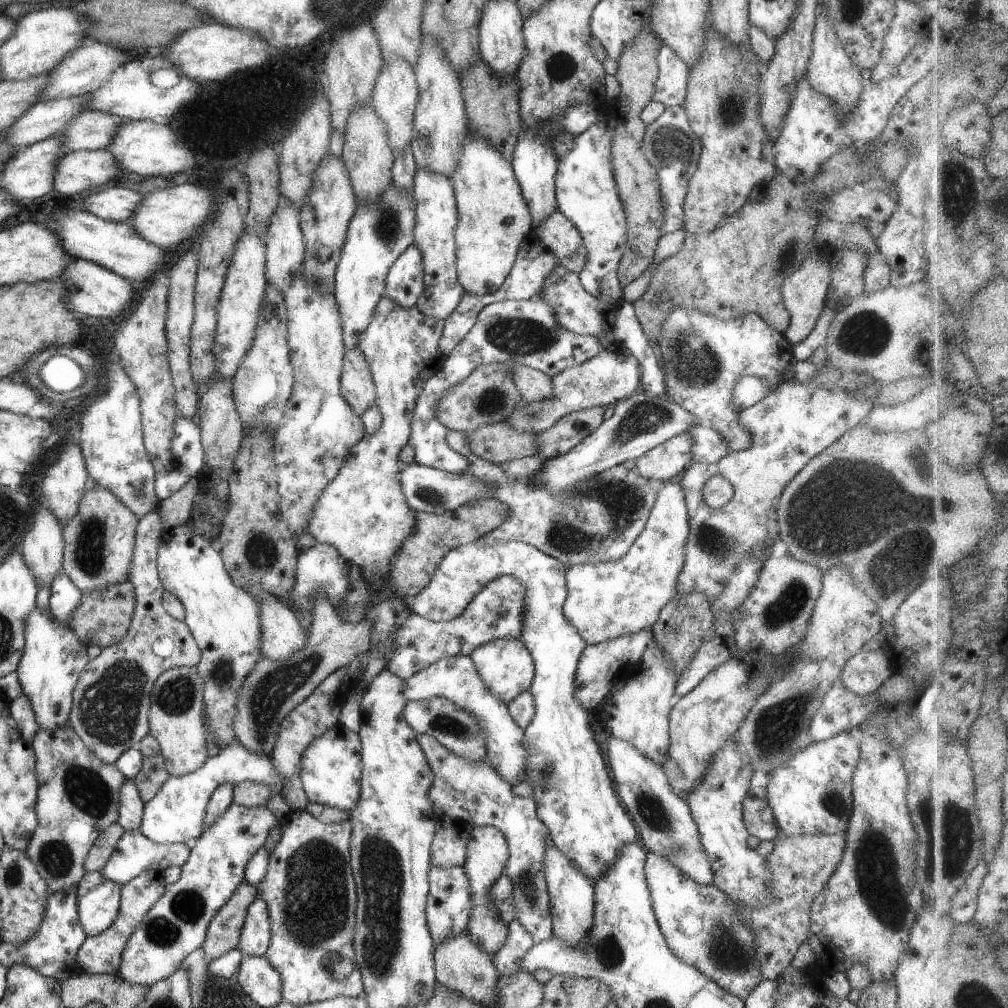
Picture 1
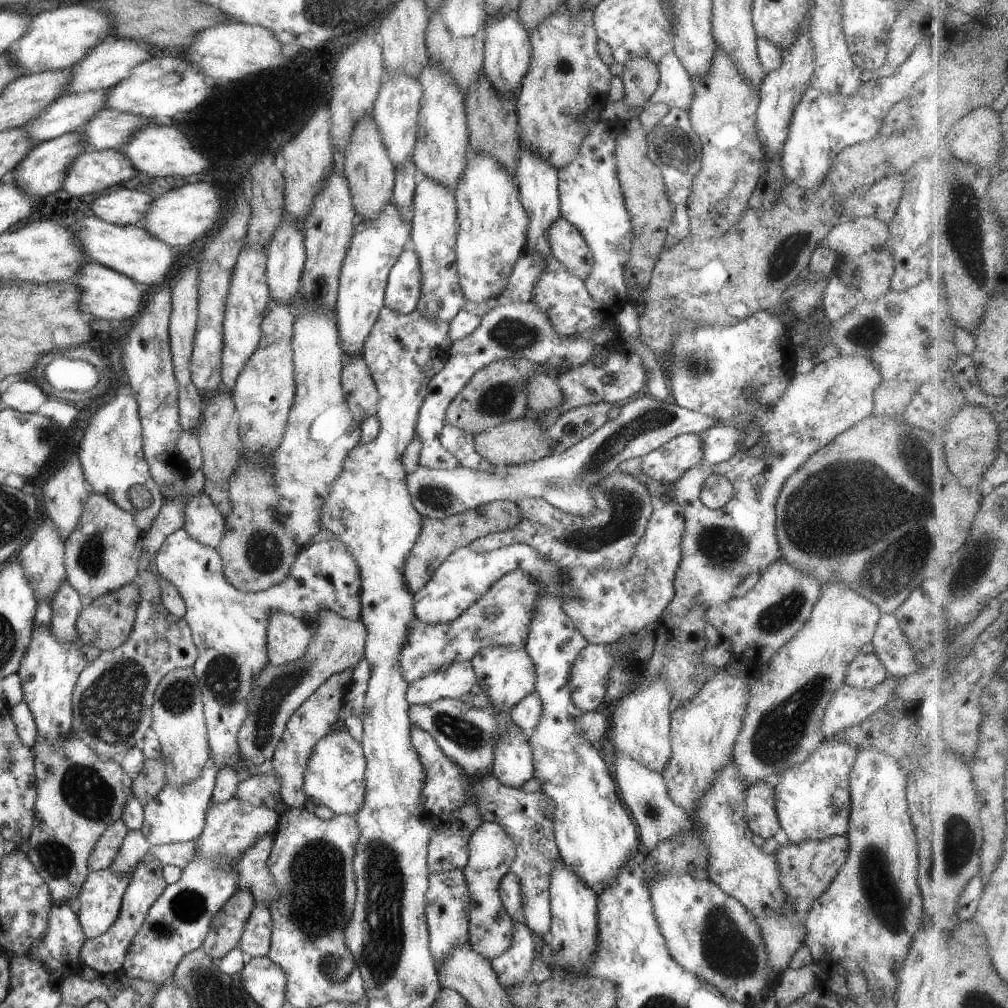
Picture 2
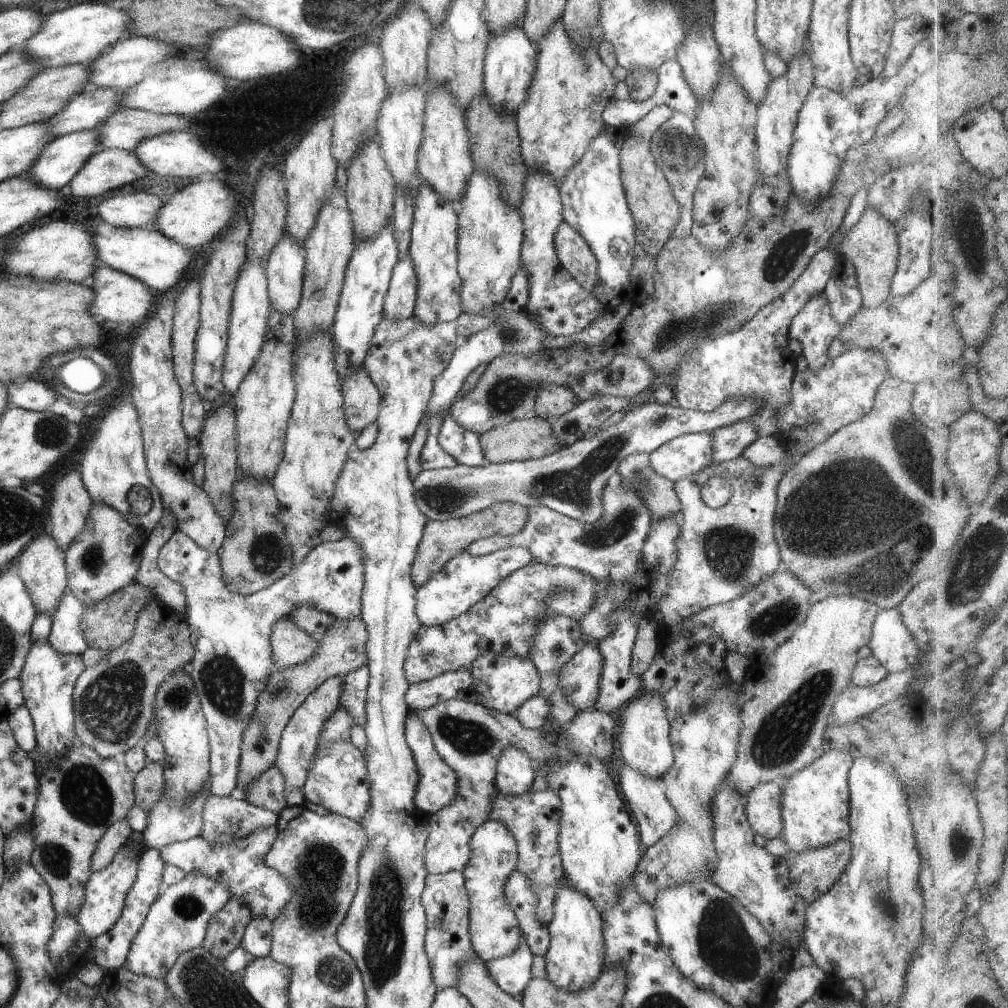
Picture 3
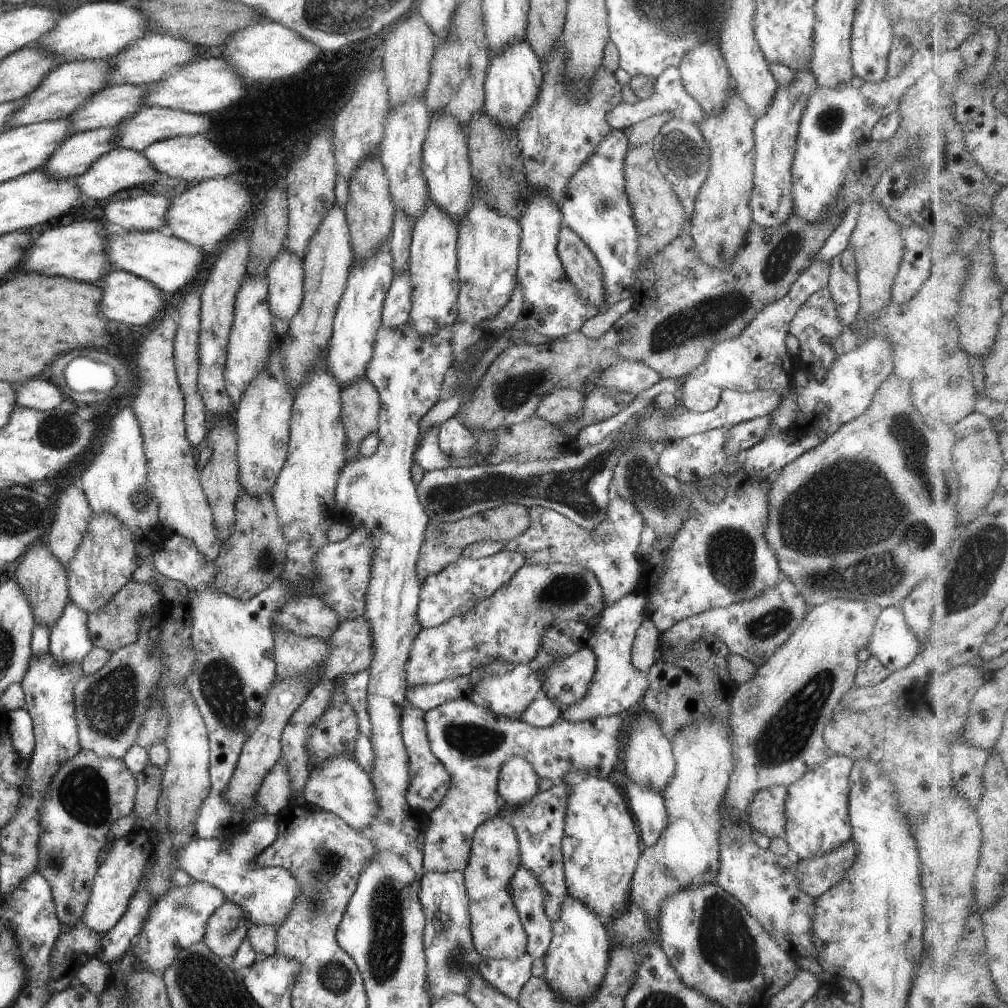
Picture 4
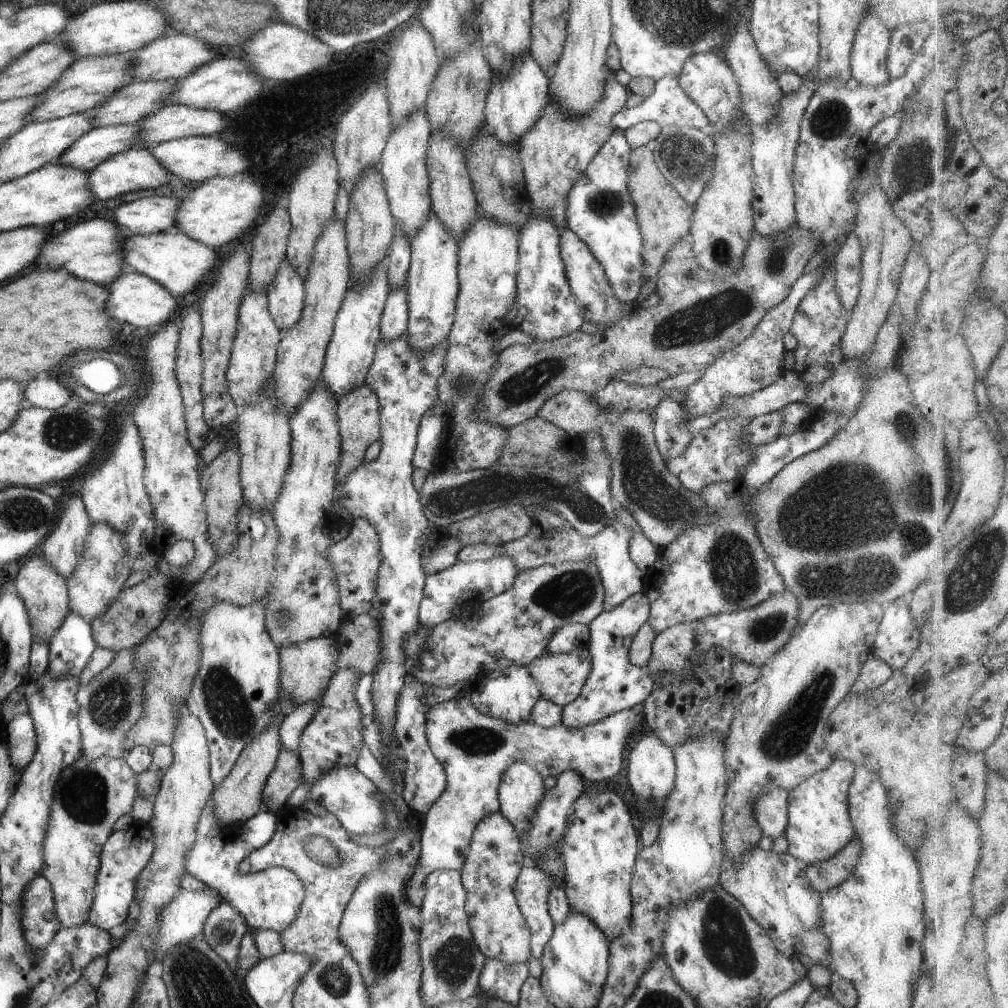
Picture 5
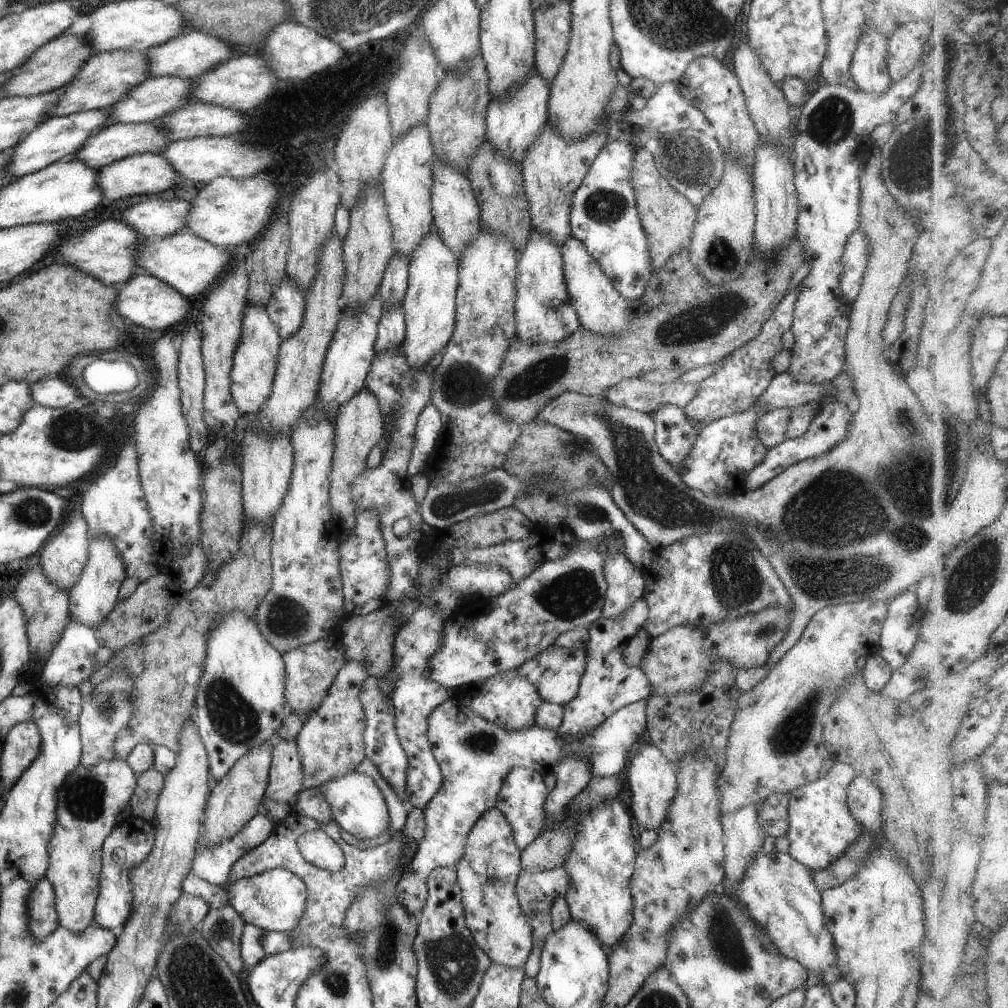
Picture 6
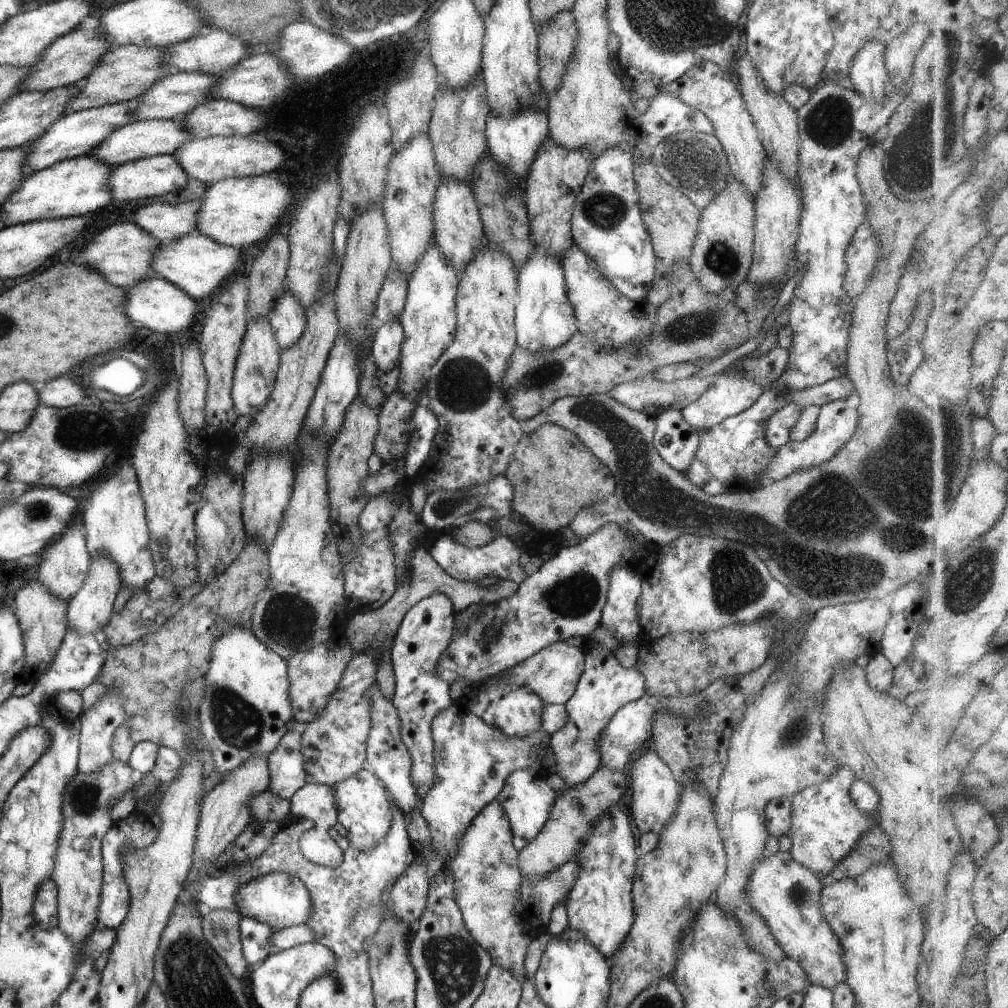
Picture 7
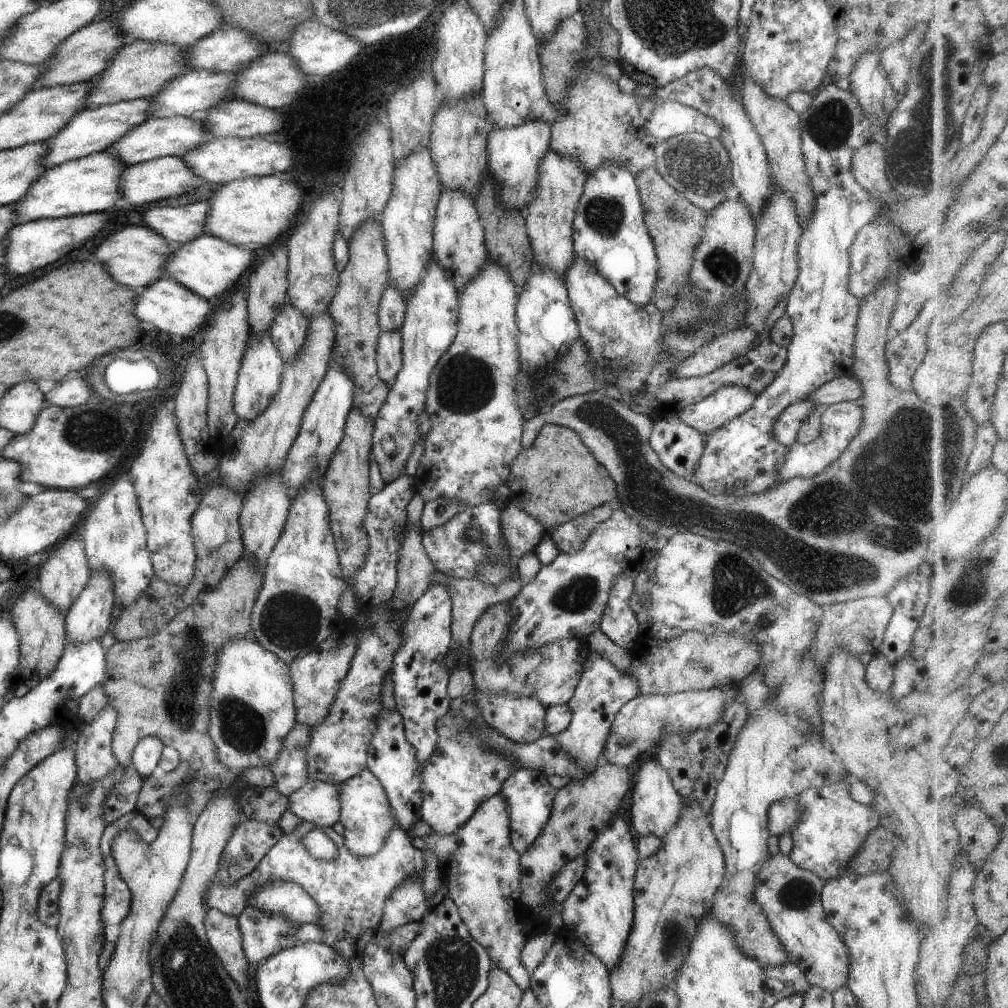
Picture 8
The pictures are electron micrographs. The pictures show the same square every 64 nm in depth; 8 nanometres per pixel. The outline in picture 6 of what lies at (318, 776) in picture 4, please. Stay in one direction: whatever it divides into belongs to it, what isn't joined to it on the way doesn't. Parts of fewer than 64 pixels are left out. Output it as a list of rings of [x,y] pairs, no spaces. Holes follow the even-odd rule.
[[[353,770],[324,781],[315,788],[327,802],[334,822],[355,839],[377,838],[378,836],[381,838],[383,831],[388,829],[390,814],[387,800],[383,799],[379,788],[368,775]]]

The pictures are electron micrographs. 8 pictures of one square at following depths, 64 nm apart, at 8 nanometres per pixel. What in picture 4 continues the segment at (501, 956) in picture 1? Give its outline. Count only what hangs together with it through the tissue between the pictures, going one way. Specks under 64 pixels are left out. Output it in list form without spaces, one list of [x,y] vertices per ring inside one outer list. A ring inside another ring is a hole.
[[[525,952],[516,960],[482,959],[479,961],[478,970],[481,977],[489,982],[497,991],[500,991],[510,1000],[519,997],[521,988],[532,976],[530,969],[534,959]]]

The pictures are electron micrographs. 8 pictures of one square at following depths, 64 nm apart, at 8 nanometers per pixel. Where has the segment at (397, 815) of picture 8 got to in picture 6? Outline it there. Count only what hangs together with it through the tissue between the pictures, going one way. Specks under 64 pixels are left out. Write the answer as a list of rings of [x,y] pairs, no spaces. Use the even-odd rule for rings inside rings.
[[[368,675],[361,684],[358,700],[362,707],[365,720],[363,732],[364,754],[369,757],[380,771],[383,779],[397,792],[401,798],[404,796],[404,779],[407,758],[399,745],[394,730],[394,709],[390,706],[389,699],[385,699],[376,688],[377,678]]]

